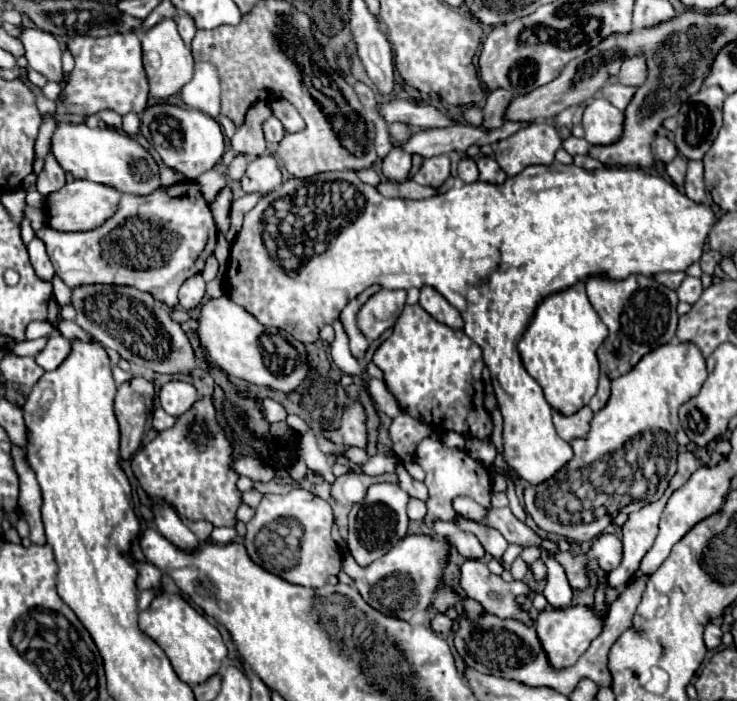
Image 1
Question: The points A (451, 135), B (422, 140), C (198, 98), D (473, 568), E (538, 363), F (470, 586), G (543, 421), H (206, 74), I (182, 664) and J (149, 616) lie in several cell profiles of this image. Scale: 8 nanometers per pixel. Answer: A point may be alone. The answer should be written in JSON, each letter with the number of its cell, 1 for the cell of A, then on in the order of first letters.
{"A":1,"B":1,"C":2,"D":3,"E":4,"F":3,"G":5,"H":2,"I":6,"J":6}

